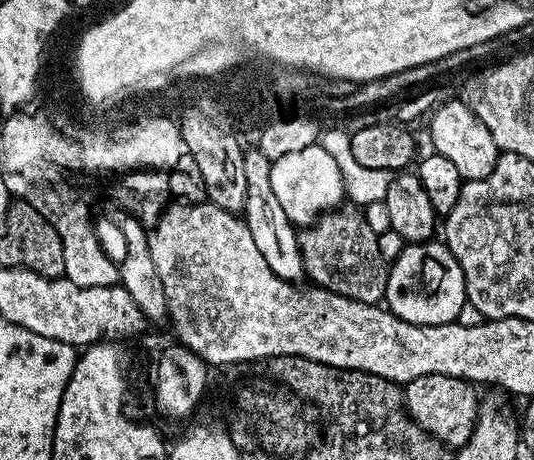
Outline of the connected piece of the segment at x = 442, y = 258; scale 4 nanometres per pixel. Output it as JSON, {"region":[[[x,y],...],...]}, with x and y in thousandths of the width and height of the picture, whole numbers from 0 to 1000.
{"region":[[[809,520],[790,528],[757,530],[751,554],[730,570],[725,587],[723,670],[738,689],[775,707],[841,707],[860,696],[863,667],[875,661],[871,607],[856,563],[845,552],[828,522]]]}

